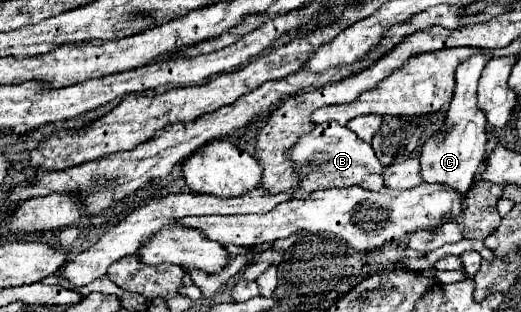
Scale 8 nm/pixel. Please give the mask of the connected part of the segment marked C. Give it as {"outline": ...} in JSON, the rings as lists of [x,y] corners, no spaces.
{"outline":[[[473,55],[467,61],[463,61],[463,65],[459,65],[455,73],[455,81],[457,81],[455,97],[443,119],[443,127],[435,135],[431,135],[421,147],[419,159],[423,161],[425,183],[447,183],[459,189],[459,193],[469,191],[469,185],[473,183],[473,177],[481,167],[487,151],[487,121],[481,109],[477,107],[477,81],[489,59],[491,57],[487,55]]]}

